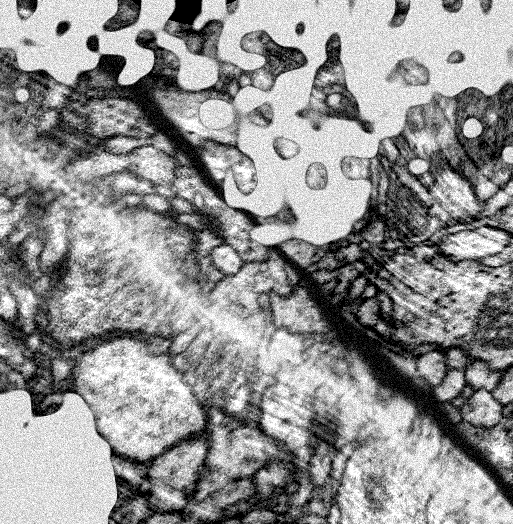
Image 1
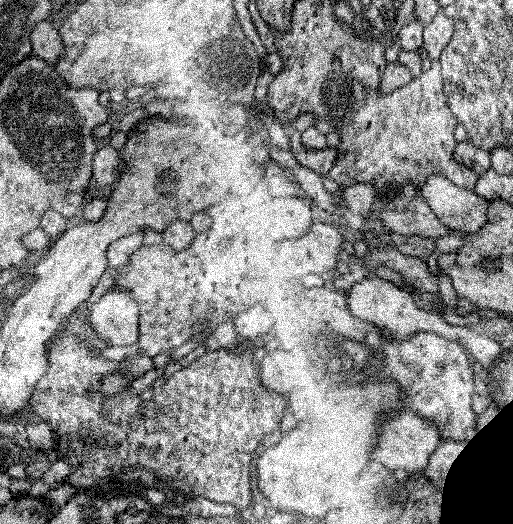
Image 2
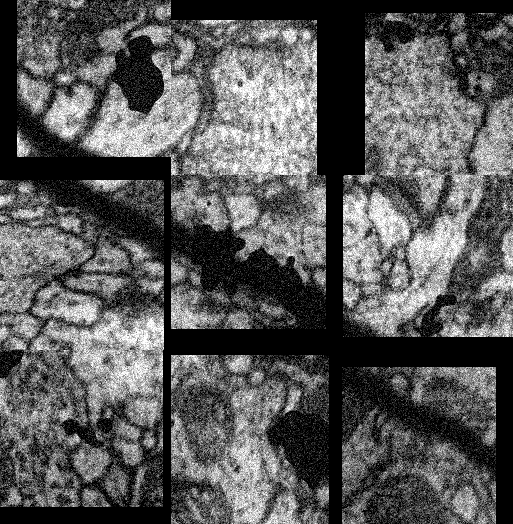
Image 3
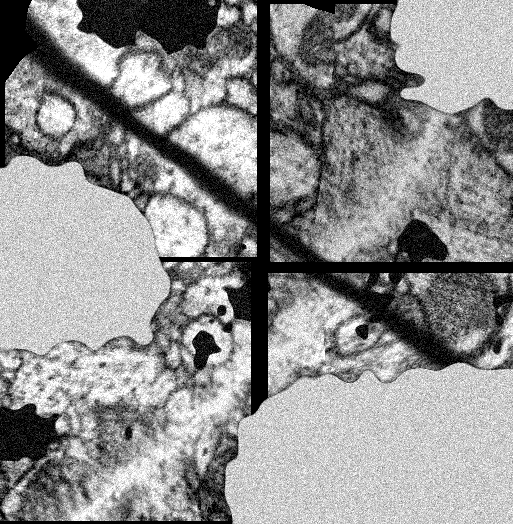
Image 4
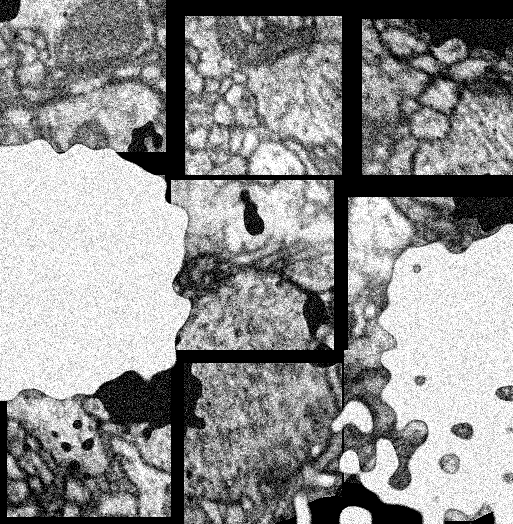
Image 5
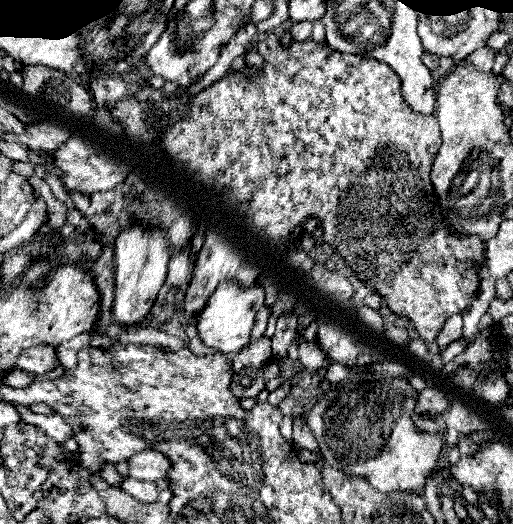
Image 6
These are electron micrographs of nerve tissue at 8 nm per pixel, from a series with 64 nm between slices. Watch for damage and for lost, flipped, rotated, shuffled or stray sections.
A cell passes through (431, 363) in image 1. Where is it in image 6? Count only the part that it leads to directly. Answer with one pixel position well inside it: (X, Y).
(150, 466)

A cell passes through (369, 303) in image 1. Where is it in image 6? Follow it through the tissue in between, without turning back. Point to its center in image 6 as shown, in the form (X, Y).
(248, 366)

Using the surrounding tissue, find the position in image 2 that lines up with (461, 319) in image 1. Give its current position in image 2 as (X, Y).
(358, 44)

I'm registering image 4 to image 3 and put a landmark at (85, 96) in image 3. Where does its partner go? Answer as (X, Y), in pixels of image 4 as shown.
(180, 115)

